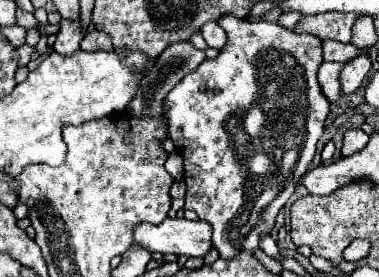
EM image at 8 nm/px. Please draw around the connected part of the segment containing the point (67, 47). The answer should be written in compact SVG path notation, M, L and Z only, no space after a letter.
M61 20L59 22L59 32L57 32L57 40L53 44L53 50L59 54L71 54L75 50L79 50L79 42L83 38L83 30L81 30L81 20Z

